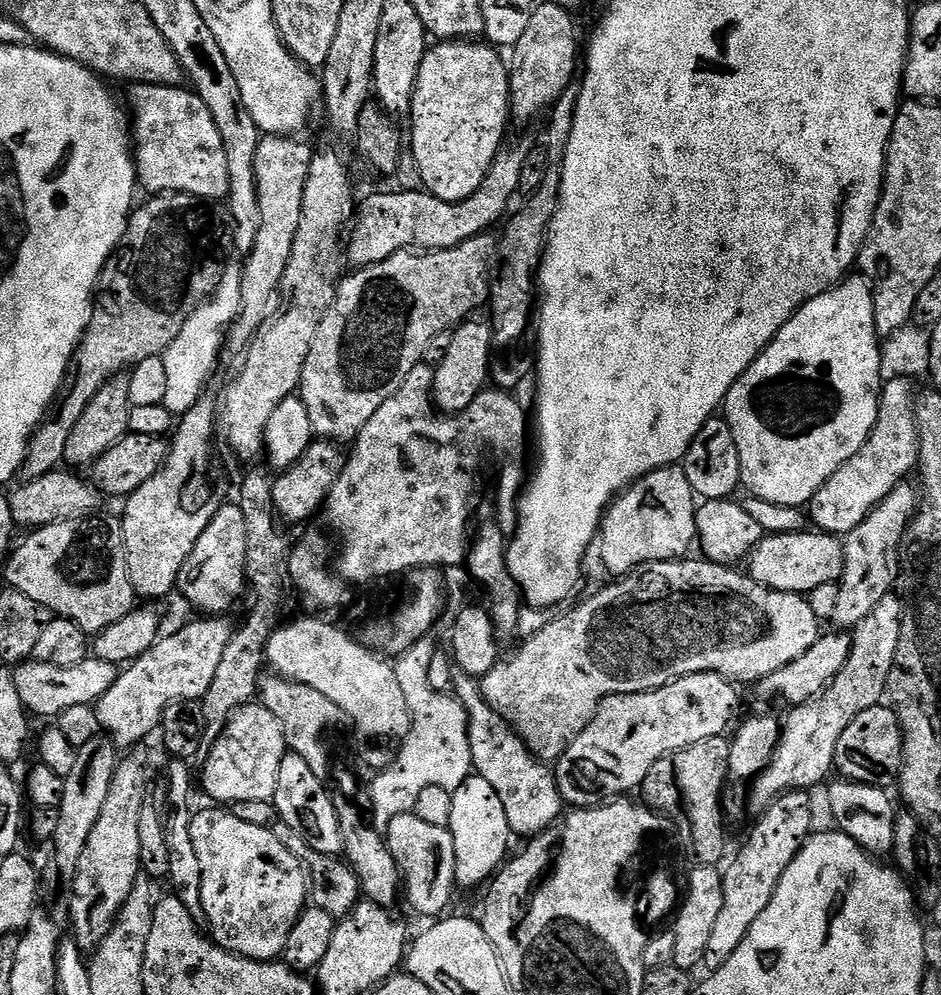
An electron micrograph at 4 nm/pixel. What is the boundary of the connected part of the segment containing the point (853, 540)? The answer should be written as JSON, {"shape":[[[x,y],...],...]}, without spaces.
{"shape":[[[905,482],[899,484],[890,495],[877,506],[866,519],[862,522],[862,526],[858,526],[854,531],[848,533],[843,541],[844,546],[844,575],[838,584],[838,606],[834,617],[834,624],[837,629],[851,630],[856,627],[858,622],[862,622],[862,618],[866,618],[866,614],[870,614],[870,610],[874,610],[874,606],[878,606],[878,602],[882,602],[882,598],[889,595],[894,588],[894,572],[892,576],[892,560],[894,564],[894,556],[888,553],[888,548],[892,550],[899,549],[900,541],[904,539],[904,531],[908,529],[908,524],[912,521],[912,517],[916,515],[918,507],[918,492],[915,487],[910,486],[911,483]]]}

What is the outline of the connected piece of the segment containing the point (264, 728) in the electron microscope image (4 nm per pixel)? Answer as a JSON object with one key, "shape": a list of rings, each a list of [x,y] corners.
{"shape":[[[256,702],[238,709],[216,743],[207,749],[204,788],[212,799],[209,801],[231,806],[238,802],[272,800],[278,786],[278,766],[282,766],[285,751],[284,731],[270,710]]]}

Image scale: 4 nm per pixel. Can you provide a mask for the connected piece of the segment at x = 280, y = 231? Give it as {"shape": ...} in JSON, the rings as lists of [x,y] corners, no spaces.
{"shape":[[[265,135],[258,146],[258,154],[254,154],[254,174],[258,182],[258,206],[262,209],[262,226],[258,226],[258,238],[254,238],[254,246],[246,253],[241,274],[241,310],[237,319],[232,323],[228,334],[227,347],[247,349],[256,331],[264,325],[266,318],[276,311],[280,298],[280,283],[282,274],[286,274],[286,262],[290,258],[290,250],[294,247],[294,234],[298,234],[298,221],[302,218],[302,194],[306,190],[306,178],[310,174],[310,162],[314,155],[304,140],[296,140],[295,135],[270,136]]]}

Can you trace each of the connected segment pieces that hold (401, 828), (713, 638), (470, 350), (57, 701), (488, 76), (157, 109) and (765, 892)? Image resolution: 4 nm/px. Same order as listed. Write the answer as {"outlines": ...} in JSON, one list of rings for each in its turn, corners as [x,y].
{"outlines":[[[[408,812],[390,822],[386,831],[386,843],[400,868],[406,900],[408,896],[409,902],[422,915],[432,916],[428,918],[447,913],[448,903],[452,900],[452,890],[456,890],[458,886],[455,876],[454,838],[449,829],[430,826],[427,822],[422,822],[422,818]]],[[[707,558],[692,559],[659,560],[653,564],[643,564],[641,568],[635,568],[628,575],[613,579],[611,581],[613,584],[609,588],[594,593],[585,604],[578,605],[573,612],[572,609],[565,611],[564,615],[557,618],[556,621],[550,622],[544,629],[525,639],[521,643],[521,648],[513,654],[512,660],[501,659],[493,666],[488,675],[483,677],[485,700],[501,714],[512,712],[510,723],[517,734],[523,738],[525,746],[532,755],[545,762],[559,760],[560,755],[574,742],[574,738],[578,738],[578,734],[582,734],[582,730],[592,721],[594,714],[600,708],[600,703],[607,696],[650,692],[652,689],[666,686],[682,676],[693,676],[699,672],[713,672],[727,680],[739,682],[741,685],[743,685],[742,683],[755,685],[757,682],[765,680],[770,674],[774,674],[774,670],[782,670],[782,666],[790,666],[790,662],[802,658],[802,654],[806,654],[806,650],[814,647],[816,641],[820,639],[822,622],[816,617],[814,610],[810,610],[807,599],[803,595],[795,592],[776,592],[773,588],[767,588],[764,584],[754,582],[751,576],[732,566],[713,564]]],[[[476,318],[461,323],[459,327],[452,332],[452,337],[450,338],[450,350],[446,350],[442,362],[435,365],[432,374],[432,402],[441,413],[455,414],[457,412],[465,412],[470,406],[470,402],[474,402],[474,398],[479,392],[485,391],[486,385],[490,380],[488,375],[488,353],[491,346],[491,327],[489,327],[487,323],[479,324],[479,322],[476,321]]],[[[33,658],[19,665],[14,675],[18,695],[22,697],[25,709],[33,717],[36,715],[58,718],[63,712],[70,710],[70,706],[95,705],[96,700],[102,698],[102,694],[106,694],[110,686],[114,686],[118,668],[115,664],[95,658],[78,662],[78,666],[50,666]]],[[[450,40],[429,47],[418,70],[410,113],[410,147],[418,160],[419,169],[422,170],[423,191],[451,204],[470,198],[470,194],[474,194],[474,190],[482,186],[494,158],[505,143],[504,127],[510,124],[510,68],[505,57],[503,60],[499,54],[501,53],[488,42]]],[[[133,83],[129,88],[130,135],[139,187],[149,188],[152,194],[181,192],[223,201],[230,190],[226,150],[206,102],[184,86]]],[[[804,790],[786,792],[777,796],[771,804],[763,809],[760,821],[752,828],[744,849],[736,856],[736,861],[727,869],[723,869],[724,897],[722,911],[718,914],[718,922],[710,934],[710,943],[706,946],[703,967],[715,970],[738,950],[740,943],[746,938],[750,926],[758,922],[758,914],[770,906],[770,898],[774,898],[774,890],[786,874],[786,866],[802,850],[809,836],[813,835],[812,804],[808,801],[809,793]]]]}

